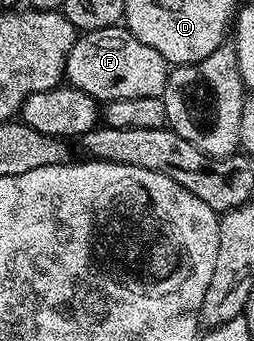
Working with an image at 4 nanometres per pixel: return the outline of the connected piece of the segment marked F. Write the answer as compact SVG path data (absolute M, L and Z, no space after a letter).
M115 25L87 31L75 38L72 53L68 53L64 79L69 86L107 104L132 97L160 97L170 72L166 59L152 45L144 45L125 26Z

